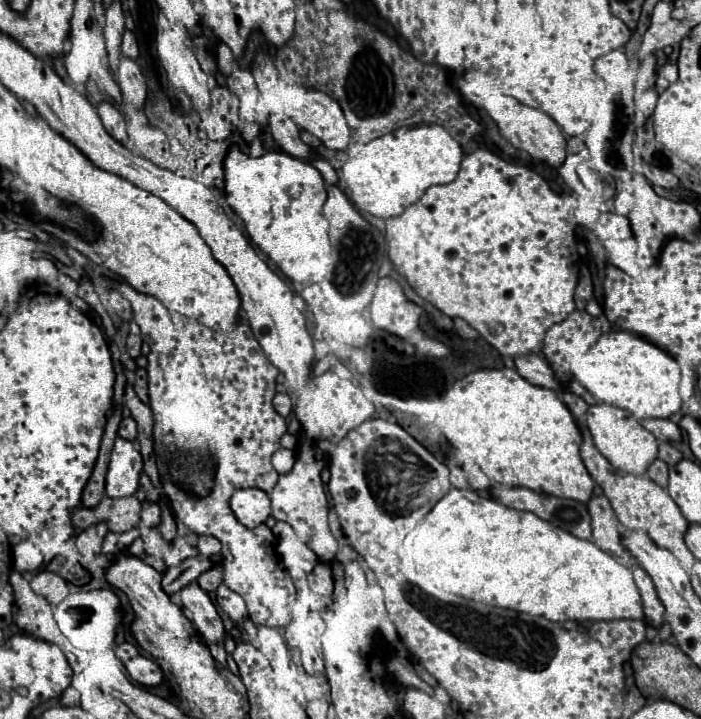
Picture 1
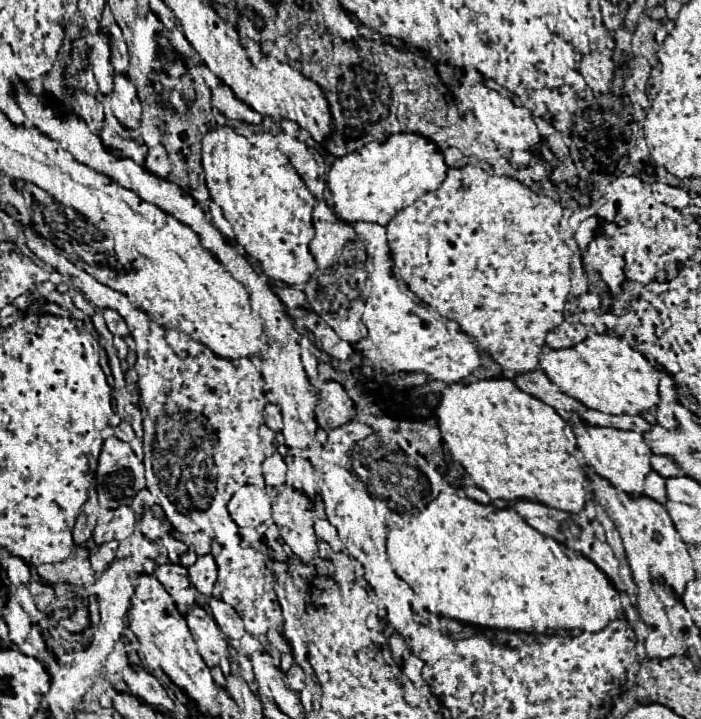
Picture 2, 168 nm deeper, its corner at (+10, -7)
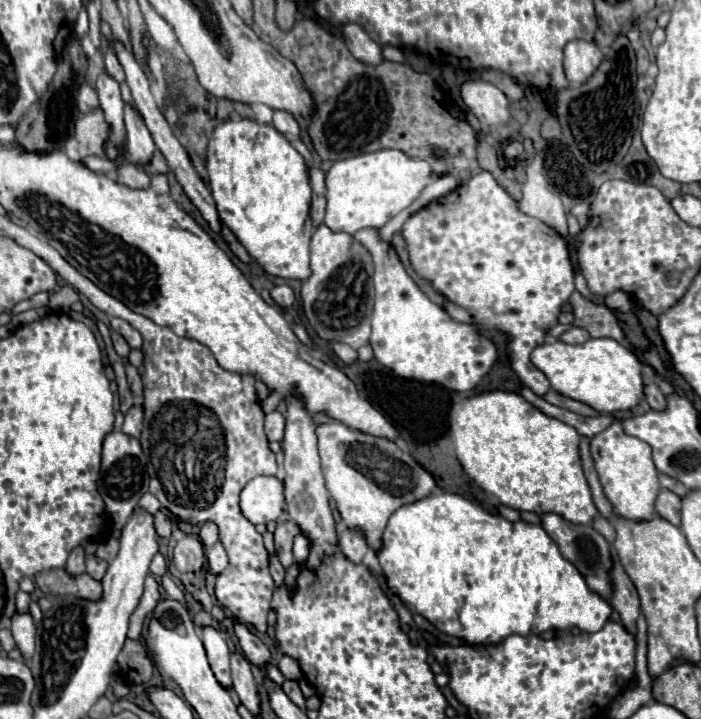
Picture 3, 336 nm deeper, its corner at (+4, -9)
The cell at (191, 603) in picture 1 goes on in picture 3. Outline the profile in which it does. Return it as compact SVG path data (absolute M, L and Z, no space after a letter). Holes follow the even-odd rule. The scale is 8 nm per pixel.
M203 628L201 630L201 640L203 640L203 646L207 650L207 656L209 656L209 664L211 664L211 670L215 674L215 678L219 680L219 684L223 688L231 688L231 670L229 670L229 648L227 648L227 642L225 638L213 630L213 628Z

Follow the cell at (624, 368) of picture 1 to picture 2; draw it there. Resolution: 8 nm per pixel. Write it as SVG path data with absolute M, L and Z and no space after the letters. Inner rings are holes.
M591 334L573 348L553 350L541 360L541 368L565 394L581 402L579 411L573 413L590 409L605 416L639 416L657 410L661 404L661 368L609 334Z

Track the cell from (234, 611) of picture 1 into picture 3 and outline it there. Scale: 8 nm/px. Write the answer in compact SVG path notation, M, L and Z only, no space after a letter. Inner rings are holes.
M235 622L235 634L239 638L239 644L241 644L241 650L245 652L245 658L255 664L257 668L265 670L265 666L269 664L271 660L271 652L269 648L241 622Z

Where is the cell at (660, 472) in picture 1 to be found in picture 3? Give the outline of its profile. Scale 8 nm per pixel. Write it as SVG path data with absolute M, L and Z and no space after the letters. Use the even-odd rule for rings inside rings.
M661 490L657 502L655 502L655 510L661 518L665 518L667 522L679 526L681 524L681 498L669 490Z

